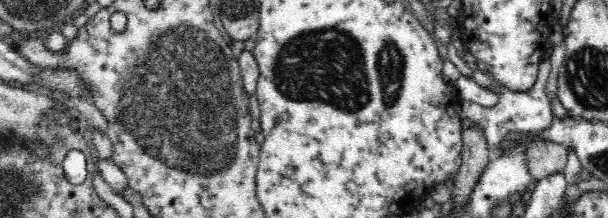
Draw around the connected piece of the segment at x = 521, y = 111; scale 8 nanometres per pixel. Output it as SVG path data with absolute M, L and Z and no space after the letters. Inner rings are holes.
M545 57L539 63L538 78L531 89L525 92L513 92L509 89L495 87L501 92L501 98L498 103L491 108L485 108L477 103L461 100L461 105L457 107L457 117L460 119L471 119L473 122L479 122L485 128L487 134L487 142L489 142L489 155L492 161L502 155L500 150L500 141L502 137L509 131L522 131L525 133L543 133L549 131L553 127L554 115L551 112L550 99L546 91L545 85L547 79L551 75L550 58Z

